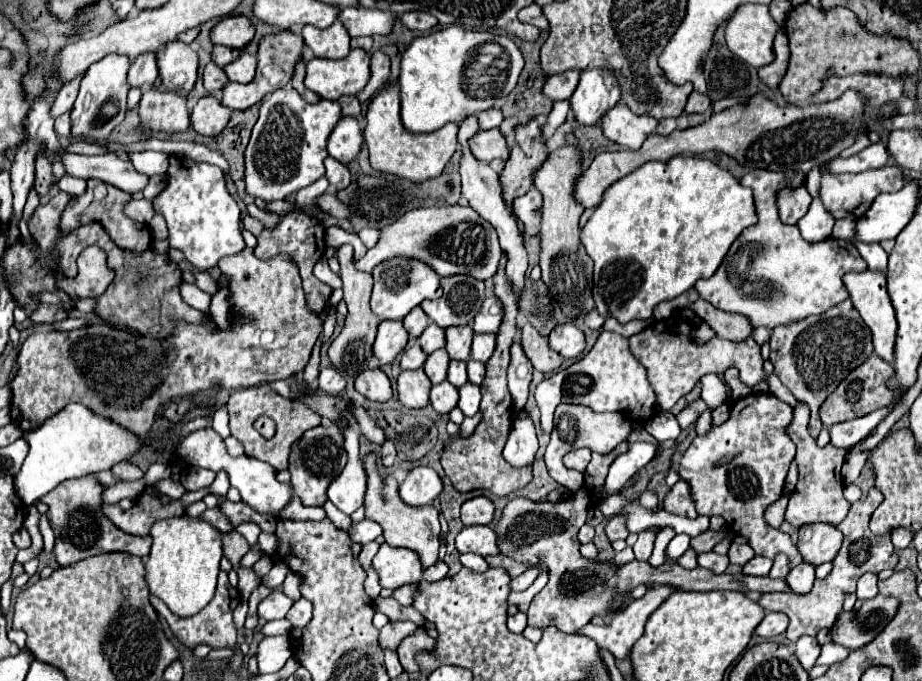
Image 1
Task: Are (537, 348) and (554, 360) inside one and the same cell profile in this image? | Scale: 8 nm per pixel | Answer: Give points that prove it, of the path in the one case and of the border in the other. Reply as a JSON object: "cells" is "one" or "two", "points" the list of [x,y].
{"cells":"one","points":[[552,363]]}

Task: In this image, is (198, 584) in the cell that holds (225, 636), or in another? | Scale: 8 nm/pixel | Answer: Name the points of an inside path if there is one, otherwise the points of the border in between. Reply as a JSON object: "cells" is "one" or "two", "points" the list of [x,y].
{"cells":"two","points":[[150,594],[162,599],[167,604],[167,607],[179,617],[196,615],[213,599],[220,570]]}

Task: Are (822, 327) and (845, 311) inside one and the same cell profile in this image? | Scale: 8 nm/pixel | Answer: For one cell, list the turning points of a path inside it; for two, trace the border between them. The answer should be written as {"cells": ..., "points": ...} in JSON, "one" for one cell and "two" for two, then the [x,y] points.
{"cells":"one","points":[[835,322]]}

